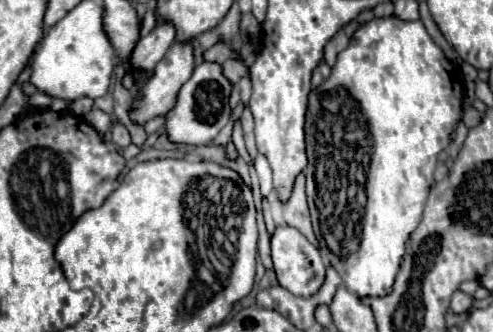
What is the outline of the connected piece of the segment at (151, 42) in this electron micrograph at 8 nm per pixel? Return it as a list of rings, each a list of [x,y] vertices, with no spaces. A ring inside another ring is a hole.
[[[157,22],[149,36],[141,38],[131,54],[131,64],[135,68],[151,72],[155,64],[165,56],[169,46],[175,42],[175,26],[167,22]]]

